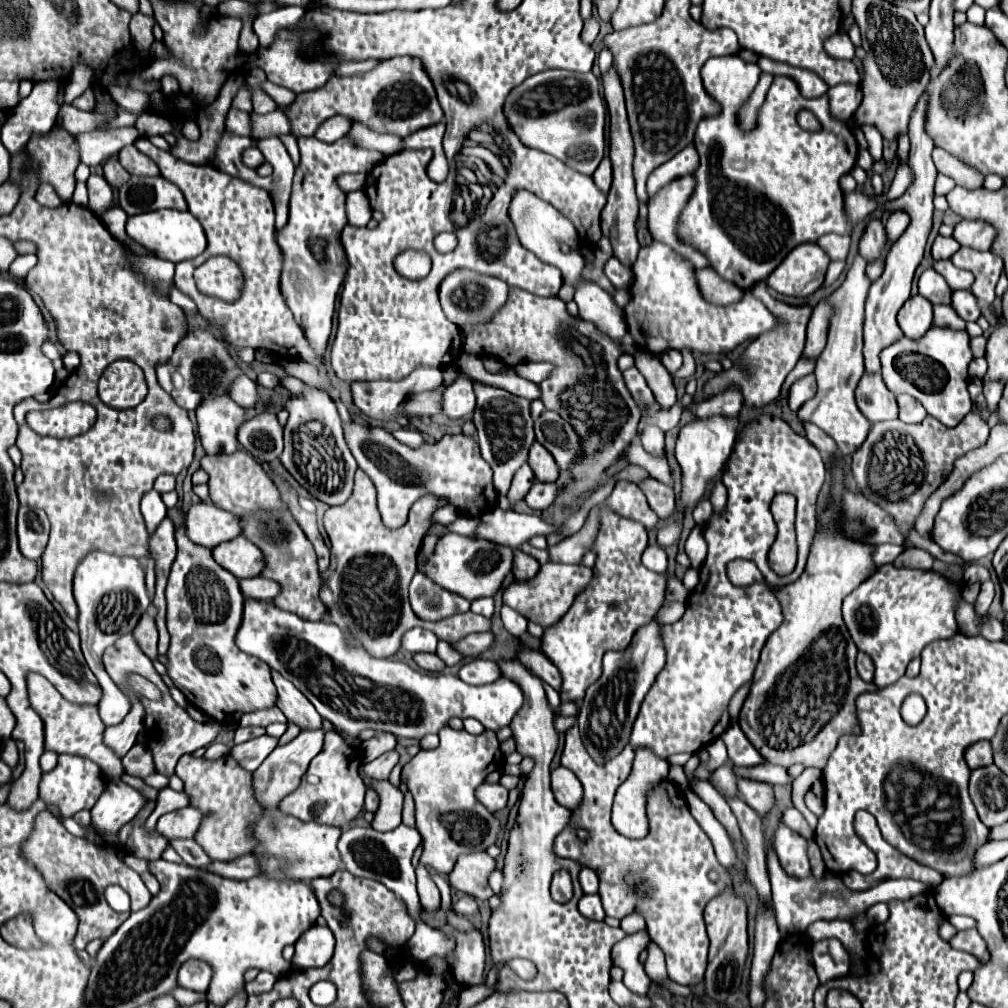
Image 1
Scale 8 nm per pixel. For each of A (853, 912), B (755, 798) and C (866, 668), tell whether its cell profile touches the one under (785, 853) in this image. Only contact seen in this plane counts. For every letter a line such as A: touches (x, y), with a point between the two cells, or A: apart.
A: touches (784, 869)
B: apart
C: apart

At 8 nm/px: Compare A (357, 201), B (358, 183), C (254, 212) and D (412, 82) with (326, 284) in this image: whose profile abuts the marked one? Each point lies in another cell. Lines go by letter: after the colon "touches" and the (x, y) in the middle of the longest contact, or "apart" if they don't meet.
A: touches (345, 209)
B: touches (344, 173)
C: touches (282, 293)
D: touches (305, 137)

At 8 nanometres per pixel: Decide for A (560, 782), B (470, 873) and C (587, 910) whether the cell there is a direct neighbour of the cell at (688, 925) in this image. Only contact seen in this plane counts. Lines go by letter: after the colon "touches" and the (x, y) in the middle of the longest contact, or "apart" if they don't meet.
A: touches (579, 781)
B: apart
C: touches (601, 905)

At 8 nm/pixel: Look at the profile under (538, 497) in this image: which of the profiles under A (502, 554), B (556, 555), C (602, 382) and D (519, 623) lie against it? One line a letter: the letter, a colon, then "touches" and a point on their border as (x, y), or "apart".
A: apart
B: apart
C: touches (560, 491)
D: apart

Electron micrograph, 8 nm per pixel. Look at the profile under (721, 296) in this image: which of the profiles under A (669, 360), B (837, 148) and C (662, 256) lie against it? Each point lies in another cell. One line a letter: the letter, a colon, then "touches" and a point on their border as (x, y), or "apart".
A: apart
B: touches (725, 278)
C: touches (708, 299)

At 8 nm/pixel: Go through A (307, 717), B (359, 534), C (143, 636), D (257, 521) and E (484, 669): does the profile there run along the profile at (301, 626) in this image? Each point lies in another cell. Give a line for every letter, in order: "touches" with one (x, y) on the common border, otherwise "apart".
A: touches (299, 691)
B: touches (359, 647)
C: apart
D: touches (293, 613)
E: touches (475, 684)

